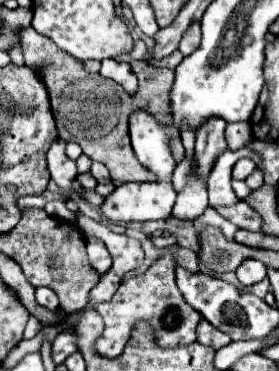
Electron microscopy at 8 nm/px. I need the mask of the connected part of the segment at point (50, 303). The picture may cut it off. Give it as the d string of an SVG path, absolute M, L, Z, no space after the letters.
M37 287L35 289L35 299L37 299L37 303L41 305L41 307L45 307L45 309L57 309L59 307L59 299L57 299L57 295L55 295L55 291L51 291L49 287Z

